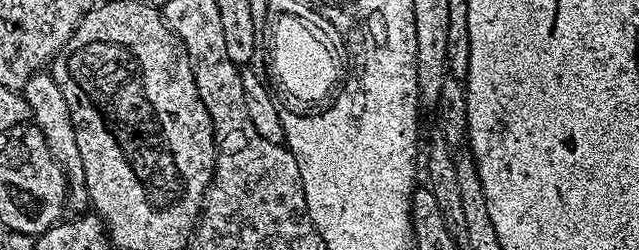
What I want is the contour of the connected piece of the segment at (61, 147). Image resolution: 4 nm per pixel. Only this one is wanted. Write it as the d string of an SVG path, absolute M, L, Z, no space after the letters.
M38 72L31 76L31 80L27 80L23 93L29 102L32 125L45 137L47 148L51 148L51 156L55 156L62 172L65 173L66 207L73 212L88 211L91 203L83 172L83 156L79 156L79 144L75 141L75 124L71 124L71 108L67 108L67 100L63 100L63 92L59 92L59 84L55 84L52 73Z

